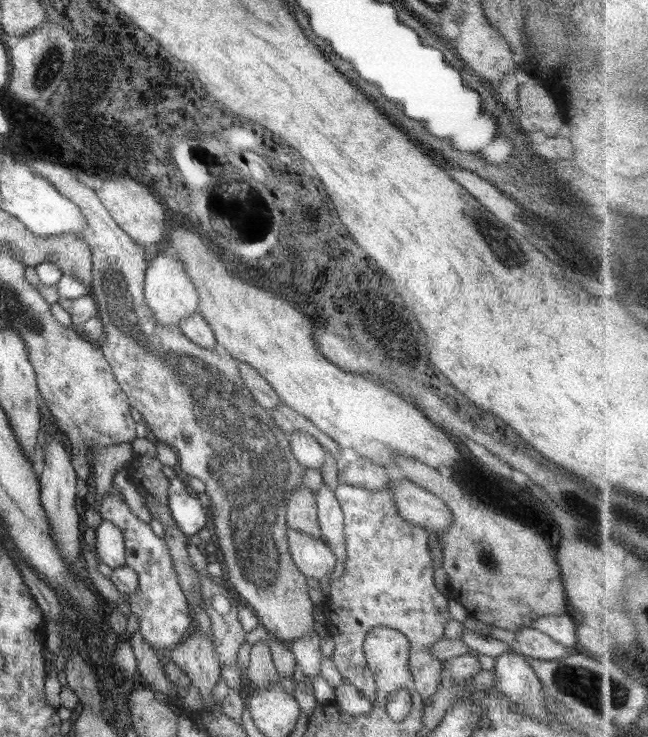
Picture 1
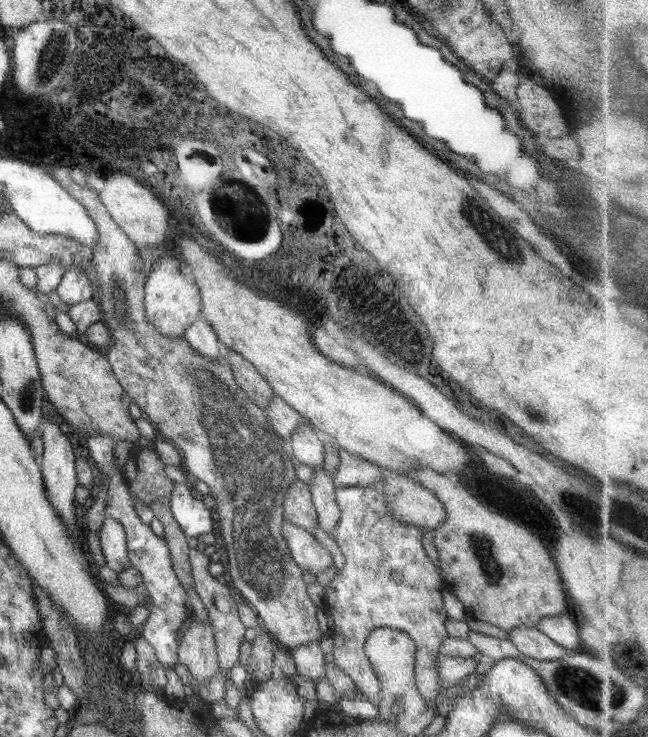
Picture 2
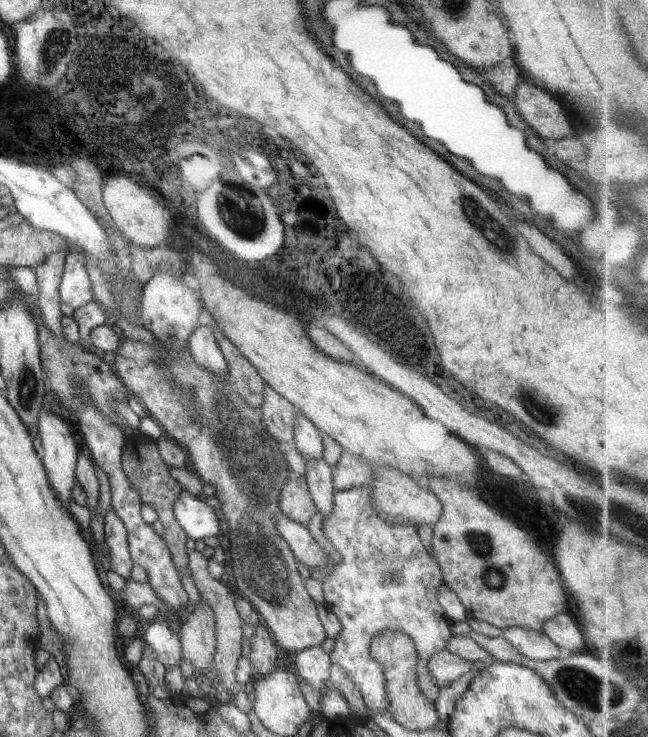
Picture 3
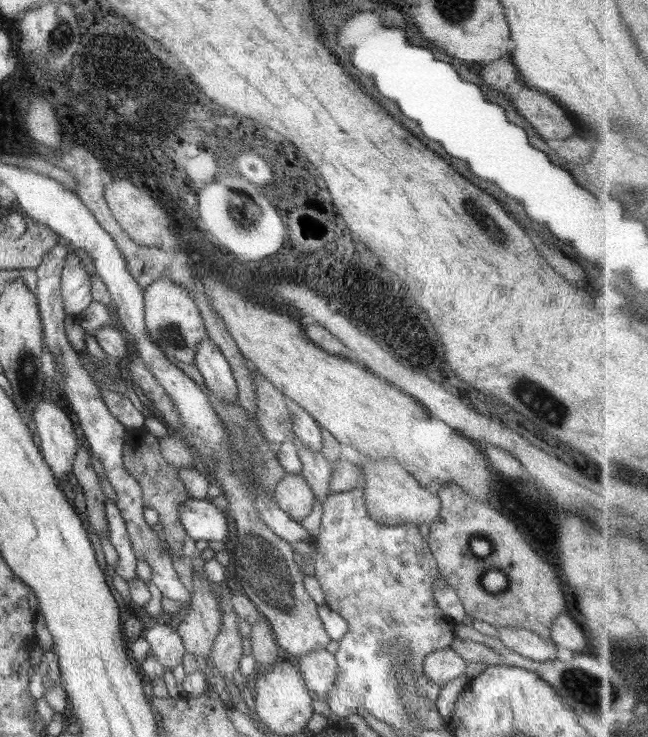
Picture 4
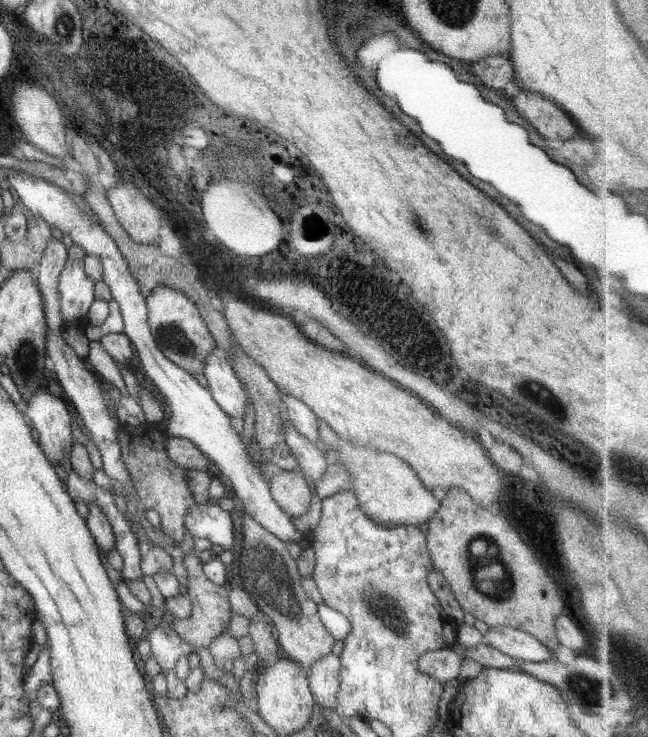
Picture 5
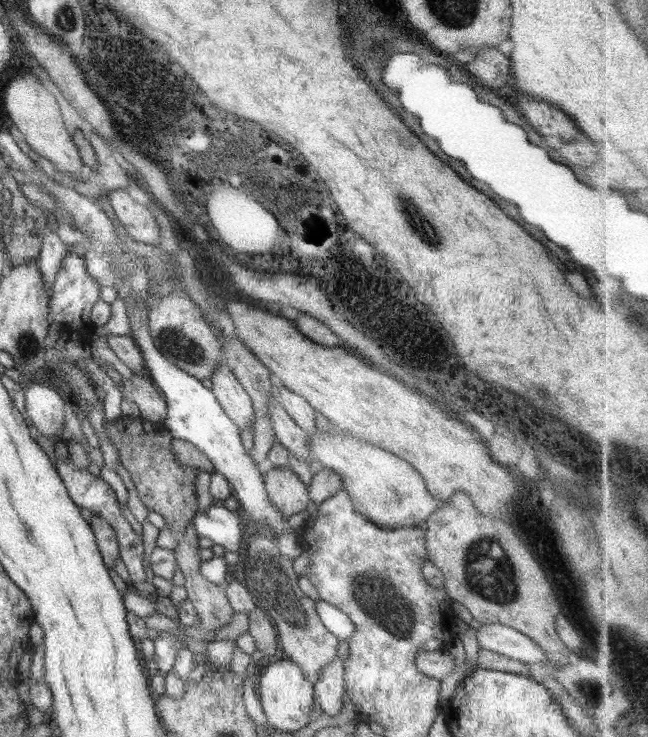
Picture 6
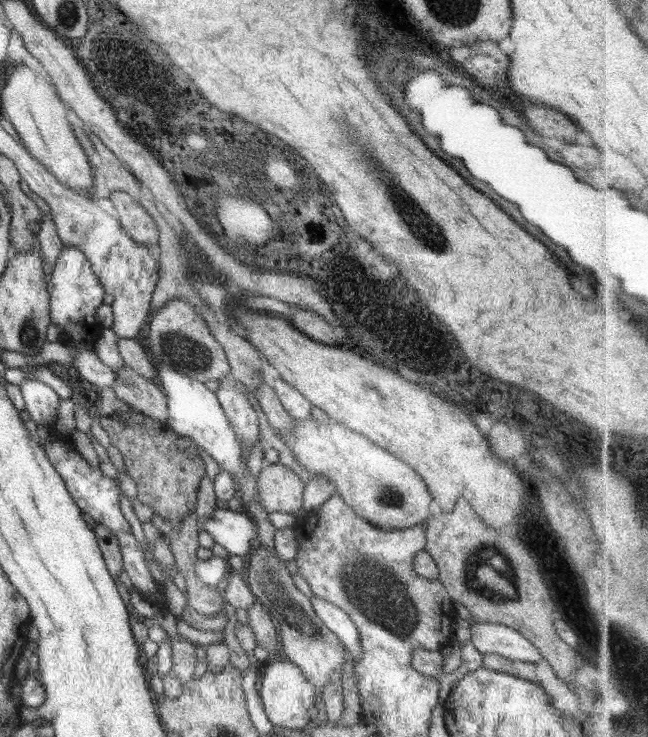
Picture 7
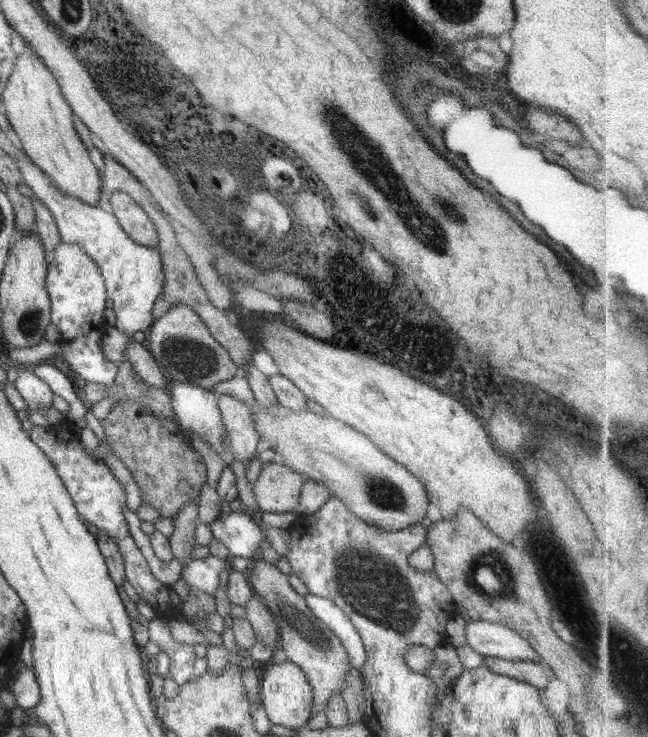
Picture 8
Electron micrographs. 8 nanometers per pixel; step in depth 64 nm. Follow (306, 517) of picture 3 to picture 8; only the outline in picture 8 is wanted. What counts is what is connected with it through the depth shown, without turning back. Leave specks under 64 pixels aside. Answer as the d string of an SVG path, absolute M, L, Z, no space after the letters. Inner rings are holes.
M275 460L261 469L252 492L261 512L296 511L305 477Z

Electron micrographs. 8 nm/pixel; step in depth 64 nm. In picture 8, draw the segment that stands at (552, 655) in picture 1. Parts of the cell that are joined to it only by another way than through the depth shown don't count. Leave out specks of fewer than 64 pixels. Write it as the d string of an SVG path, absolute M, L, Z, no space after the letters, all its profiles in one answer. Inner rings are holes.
M481 620L465 623L466 645L482 656L512 661L532 661L538 655L525 638L514 630Z

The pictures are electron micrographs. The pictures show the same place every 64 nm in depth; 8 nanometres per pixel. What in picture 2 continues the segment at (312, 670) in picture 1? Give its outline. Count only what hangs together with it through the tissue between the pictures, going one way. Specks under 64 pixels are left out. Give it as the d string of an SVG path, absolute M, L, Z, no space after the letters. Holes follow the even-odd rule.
M319 641L308 642L304 646L296 646L291 649L291 655L297 666L297 672L304 674L307 678L316 683L318 678L325 676L324 669L329 660L320 649Z

